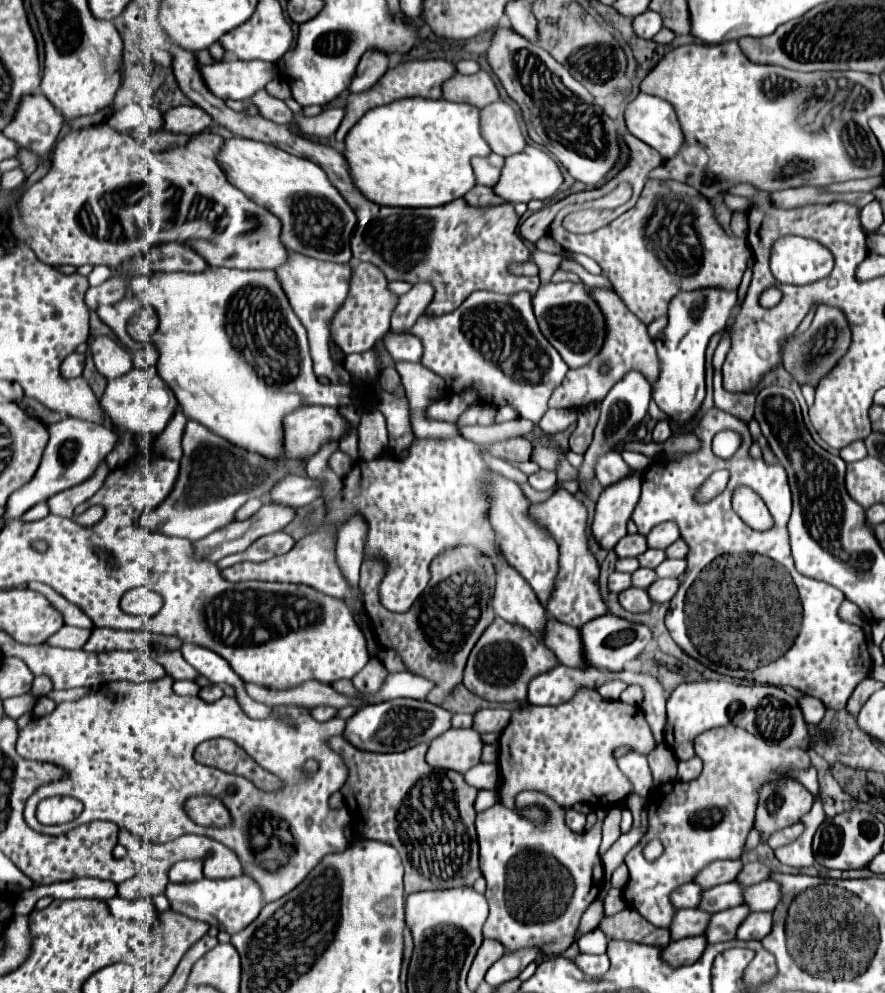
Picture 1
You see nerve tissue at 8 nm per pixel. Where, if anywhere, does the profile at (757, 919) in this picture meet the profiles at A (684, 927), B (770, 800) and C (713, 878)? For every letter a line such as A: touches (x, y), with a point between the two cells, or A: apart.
A: apart
B: apart
C: apart

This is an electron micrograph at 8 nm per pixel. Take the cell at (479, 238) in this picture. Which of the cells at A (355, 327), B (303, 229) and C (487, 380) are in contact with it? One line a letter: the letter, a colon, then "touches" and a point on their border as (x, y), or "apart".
A: touches (375, 266)
B: touches (323, 172)
C: touches (474, 292)

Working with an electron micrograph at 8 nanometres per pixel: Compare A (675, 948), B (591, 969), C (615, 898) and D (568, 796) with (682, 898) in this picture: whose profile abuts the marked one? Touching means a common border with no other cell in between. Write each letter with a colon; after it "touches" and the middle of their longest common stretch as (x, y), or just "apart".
A: apart
B: apart
C: apart
D: apart

